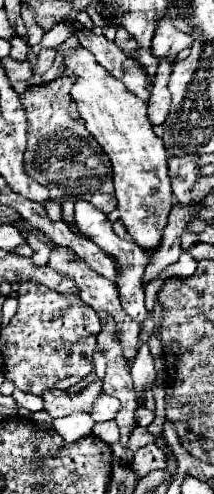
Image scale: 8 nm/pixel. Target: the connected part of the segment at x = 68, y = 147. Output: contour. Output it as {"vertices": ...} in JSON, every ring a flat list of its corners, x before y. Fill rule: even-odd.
{"vertices":[[31,86,21,98,27,112,27,152,25,170,43,186,53,188,51,198,77,196,95,204,101,212,115,210,117,200,113,192,113,166,105,152,85,128,77,114,77,104,69,94,47,94,47,86]]}

